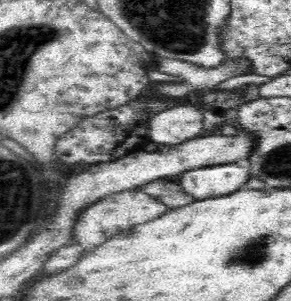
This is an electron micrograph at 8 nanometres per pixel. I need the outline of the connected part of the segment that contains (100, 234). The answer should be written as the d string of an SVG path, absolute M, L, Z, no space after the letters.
M139 188L128 190L120 193L113 193L99 198L86 206L78 216L78 219L73 225L72 238L74 242L77 242L85 250L93 248L93 246L99 246L103 244L105 240L109 240L111 236L119 234L120 231L127 230L135 225L149 222L165 212L169 212L171 207L168 207L163 202L149 196L146 192L141 191Z

